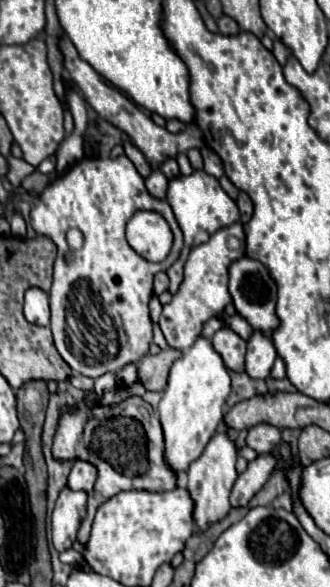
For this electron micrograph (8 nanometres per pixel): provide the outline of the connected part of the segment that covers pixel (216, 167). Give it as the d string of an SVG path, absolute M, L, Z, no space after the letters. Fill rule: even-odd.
M202 148L202 158L204 158L204 170L210 174L210 176L216 176L220 178L224 174L224 168L222 168L222 160L218 158L218 154L210 148Z

